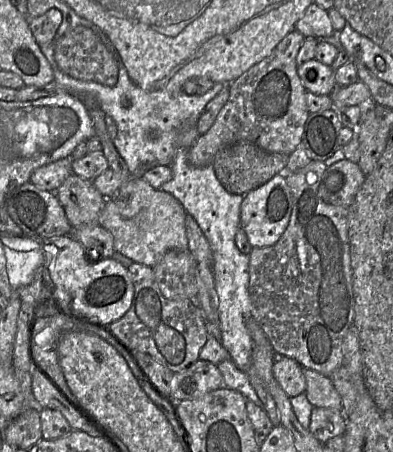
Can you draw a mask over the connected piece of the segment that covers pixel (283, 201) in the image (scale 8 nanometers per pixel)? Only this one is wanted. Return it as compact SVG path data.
M282 172L244 196L240 208L240 227L244 229L252 247L272 246L287 228L291 213L291 192L285 180L285 172Z

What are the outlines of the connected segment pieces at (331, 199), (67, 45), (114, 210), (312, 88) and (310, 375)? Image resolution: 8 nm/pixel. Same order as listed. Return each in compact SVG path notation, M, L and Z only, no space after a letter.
M344 158L327 166L318 195L325 203L348 209L364 180L365 175L358 164Z
M79 25L69 29L56 40L54 58L59 69L75 79L93 81L109 87L117 83L118 54L95 25L93 27Z
M131 177L115 197L106 199L98 225L112 234L117 254L154 267L168 251L187 249L186 215L183 206L171 194L152 188L141 177Z
M316 58L298 66L297 72L305 90L315 95L330 95L336 85L332 67Z
M308 368L303 369L306 380L304 394L313 407L341 410L341 398L329 377Z

